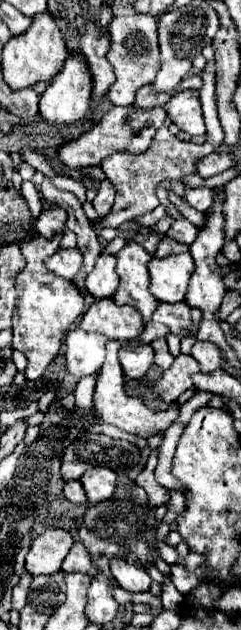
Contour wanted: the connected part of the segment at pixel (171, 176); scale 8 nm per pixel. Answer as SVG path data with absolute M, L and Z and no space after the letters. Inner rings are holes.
M208 61L204 68L202 78L203 86L200 89L200 100L203 110L203 116L206 127L208 127L208 140L203 144L189 144L189 142L181 142L177 136L173 136L167 126L161 126L155 134L155 138L151 140L151 146L143 152L143 154L111 154L101 162L101 170L105 172L105 176L117 186L117 196L115 196L115 204L113 204L113 222L109 222L109 218L105 218L101 224L97 224L97 230L107 228L107 226L121 226L123 222L135 220L137 216L143 216L151 210L155 210L159 206L155 188L161 180L179 180L191 172L197 172L195 164L199 158L211 154L219 142L223 140L223 130L219 124L217 105L215 99L215 62Z

